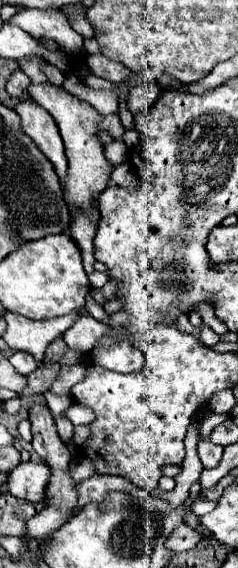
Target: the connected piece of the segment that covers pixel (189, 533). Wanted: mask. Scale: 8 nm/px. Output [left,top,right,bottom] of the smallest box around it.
[168,525,202,551]

